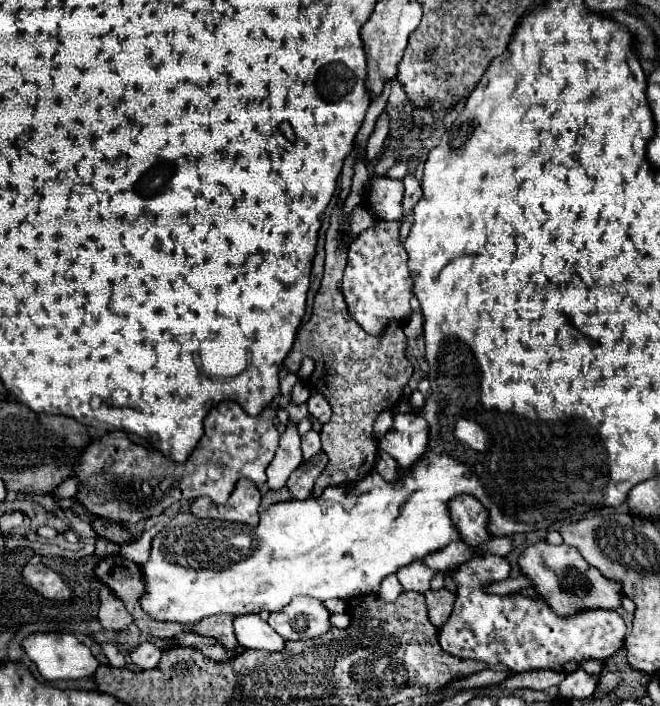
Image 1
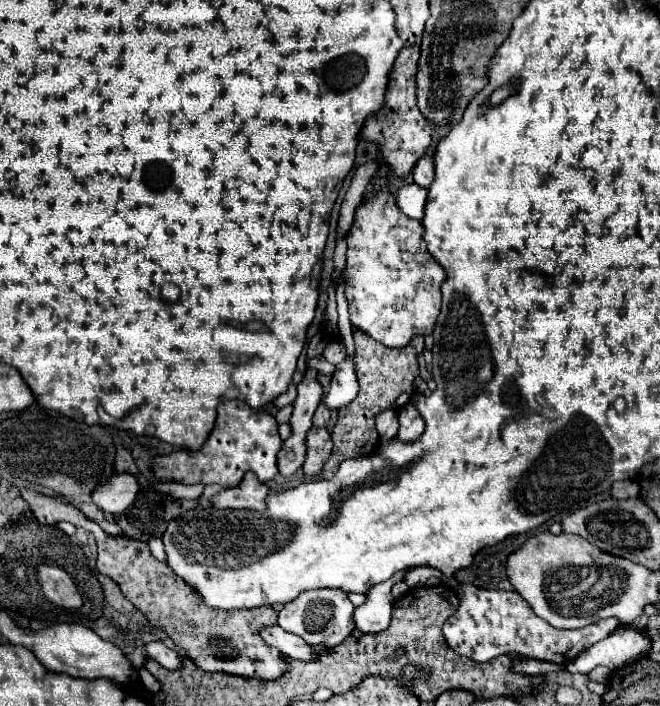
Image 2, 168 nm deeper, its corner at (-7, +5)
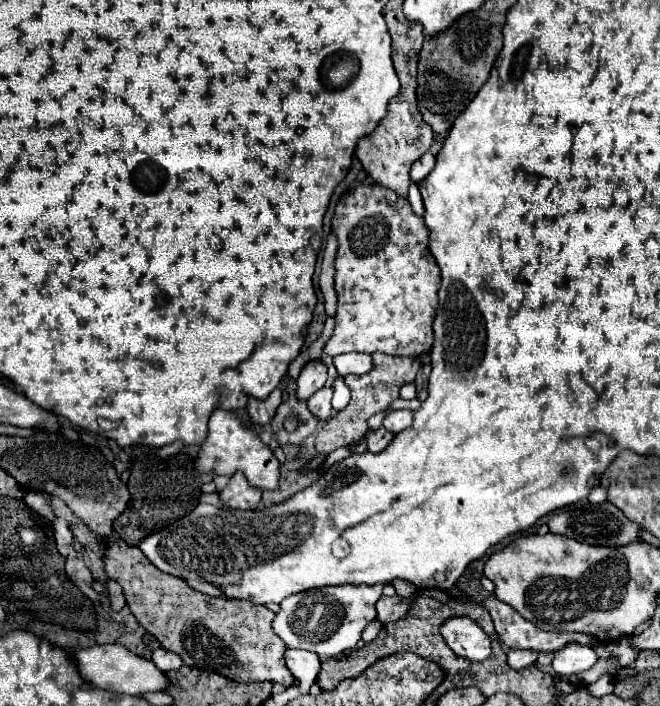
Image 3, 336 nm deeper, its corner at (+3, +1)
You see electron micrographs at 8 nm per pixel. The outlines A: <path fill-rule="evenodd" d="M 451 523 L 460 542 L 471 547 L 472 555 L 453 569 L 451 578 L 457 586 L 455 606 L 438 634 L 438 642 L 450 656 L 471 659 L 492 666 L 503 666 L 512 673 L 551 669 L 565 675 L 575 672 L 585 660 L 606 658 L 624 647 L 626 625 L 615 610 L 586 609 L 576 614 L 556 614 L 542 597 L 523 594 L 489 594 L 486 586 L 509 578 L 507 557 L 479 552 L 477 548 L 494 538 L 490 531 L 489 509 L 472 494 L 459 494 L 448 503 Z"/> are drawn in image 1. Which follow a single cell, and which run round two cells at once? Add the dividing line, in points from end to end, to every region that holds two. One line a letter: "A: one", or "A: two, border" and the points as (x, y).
A: one

